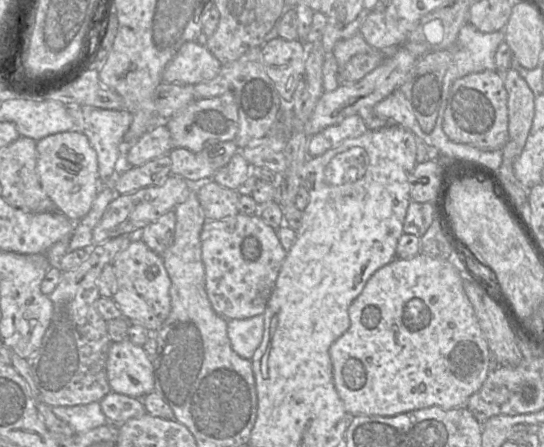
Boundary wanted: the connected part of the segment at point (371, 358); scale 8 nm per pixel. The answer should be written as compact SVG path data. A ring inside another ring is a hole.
M421 252L412 258L394 258L369 278L362 292L350 304L348 315L350 326L332 343L329 348L329 356L333 368L335 389L350 417L358 415L390 417L432 406L444 410L465 406L468 398L482 386L487 377L491 352L482 334L473 307L464 292L459 271L446 259L436 259Z

